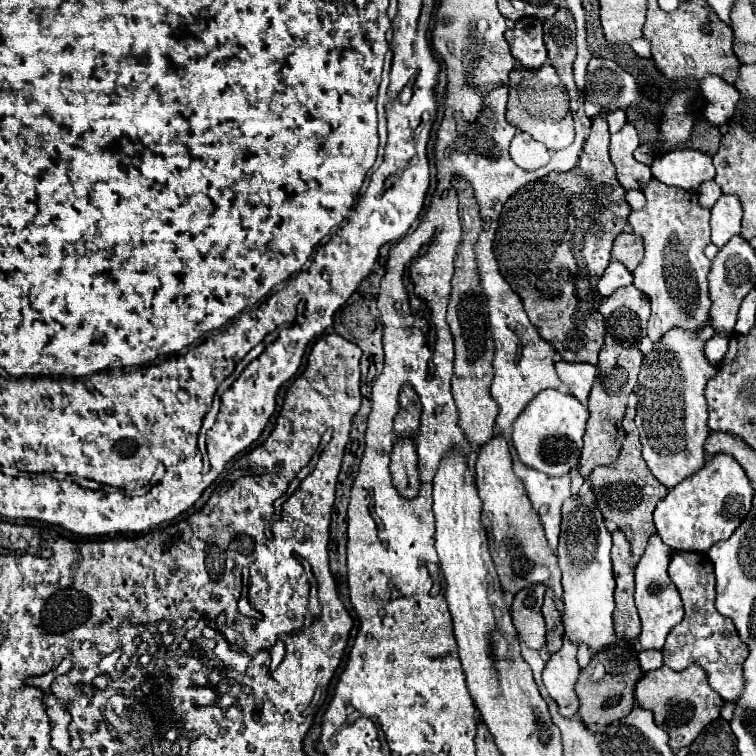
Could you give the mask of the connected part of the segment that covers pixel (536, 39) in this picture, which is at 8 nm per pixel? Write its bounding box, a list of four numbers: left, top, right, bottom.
[506,18,548,70]

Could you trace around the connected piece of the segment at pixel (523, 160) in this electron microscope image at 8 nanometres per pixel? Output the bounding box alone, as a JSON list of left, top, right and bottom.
[510,132,550,170]

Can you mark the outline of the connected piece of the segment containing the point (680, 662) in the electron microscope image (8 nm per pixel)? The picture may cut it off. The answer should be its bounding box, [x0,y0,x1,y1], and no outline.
[664,552,748,702]

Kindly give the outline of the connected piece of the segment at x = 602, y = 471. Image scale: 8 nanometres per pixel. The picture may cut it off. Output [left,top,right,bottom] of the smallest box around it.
[590,408,668,556]

